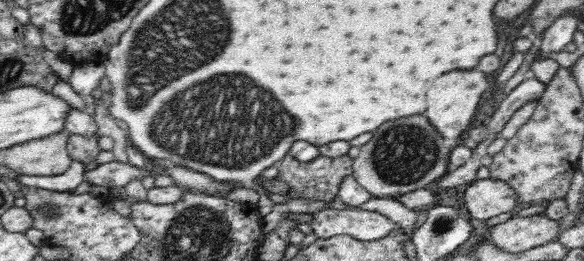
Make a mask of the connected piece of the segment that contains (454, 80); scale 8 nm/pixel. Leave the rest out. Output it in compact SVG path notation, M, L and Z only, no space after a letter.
M477 69L473 71L451 71L441 75L441 79L437 79L431 87L431 91L427 93L427 119L433 125L435 130L443 136L443 138L458 138L469 127L477 105L481 101L481 94L487 91L489 81L485 79L485 75Z

